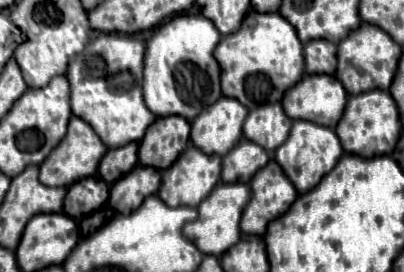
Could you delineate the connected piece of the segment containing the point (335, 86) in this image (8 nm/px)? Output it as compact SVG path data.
M306 74L282 100L284 112L292 120L310 120L336 128L346 104L346 90L332 74Z

